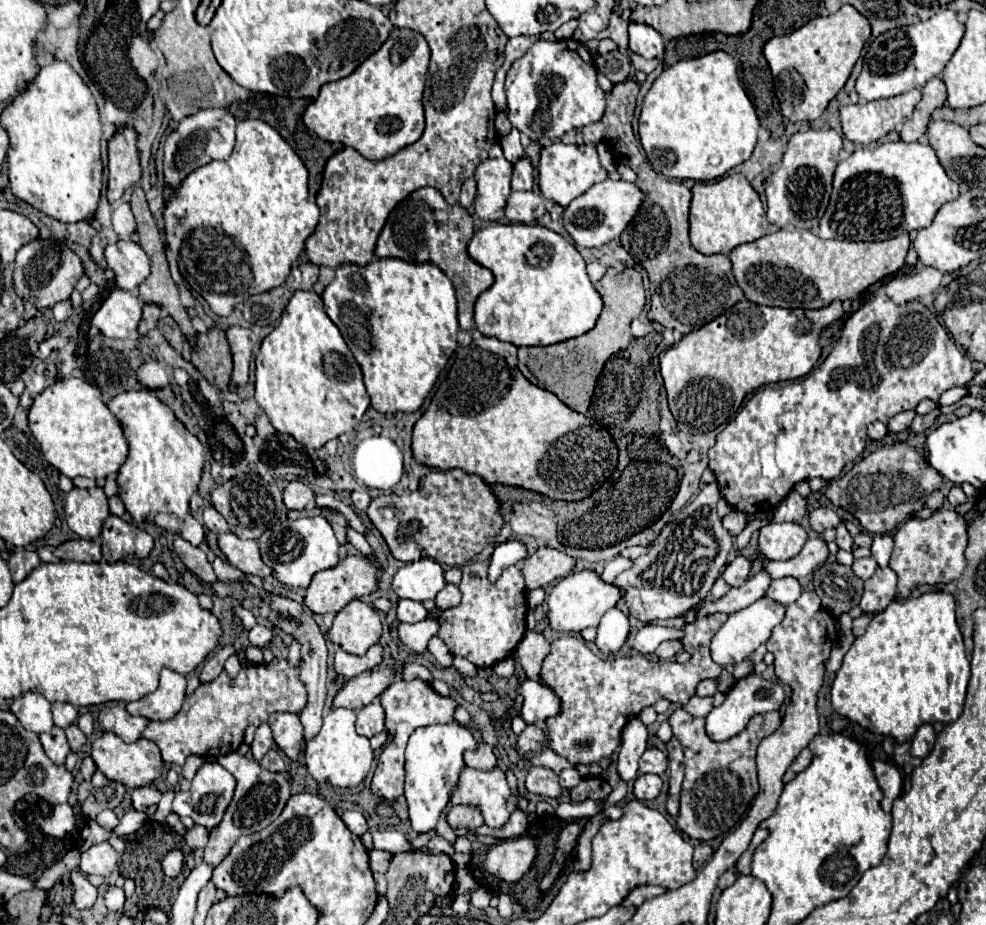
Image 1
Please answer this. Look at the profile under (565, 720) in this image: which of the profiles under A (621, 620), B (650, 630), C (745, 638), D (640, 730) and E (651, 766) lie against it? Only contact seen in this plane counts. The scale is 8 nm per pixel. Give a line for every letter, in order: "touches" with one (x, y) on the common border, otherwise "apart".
A: touches (604, 655)
B: touches (642, 654)
C: touches (716, 662)
D: touches (622, 730)
E: apart

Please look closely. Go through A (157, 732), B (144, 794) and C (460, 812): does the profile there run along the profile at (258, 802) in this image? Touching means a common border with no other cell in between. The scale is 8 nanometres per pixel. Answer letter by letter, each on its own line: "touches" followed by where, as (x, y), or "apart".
A: touches (226, 753)
B: apart
C: apart

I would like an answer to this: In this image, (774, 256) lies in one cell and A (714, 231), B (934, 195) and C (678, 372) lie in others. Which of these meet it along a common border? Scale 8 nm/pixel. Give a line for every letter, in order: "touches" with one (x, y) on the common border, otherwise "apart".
A: touches (751, 241)
B: touches (860, 240)
C: touches (811, 308)

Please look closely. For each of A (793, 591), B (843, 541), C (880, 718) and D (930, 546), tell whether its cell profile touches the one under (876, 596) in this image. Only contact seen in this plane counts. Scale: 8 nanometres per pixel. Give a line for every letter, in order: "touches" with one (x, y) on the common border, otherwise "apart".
A: apart
B: apart
C: touches (885, 607)
D: touches (897, 578)

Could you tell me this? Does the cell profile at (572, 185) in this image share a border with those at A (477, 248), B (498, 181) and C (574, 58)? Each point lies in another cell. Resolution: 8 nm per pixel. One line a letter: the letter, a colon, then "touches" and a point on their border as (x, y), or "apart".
A: apart
B: apart
C: touches (551, 143)

